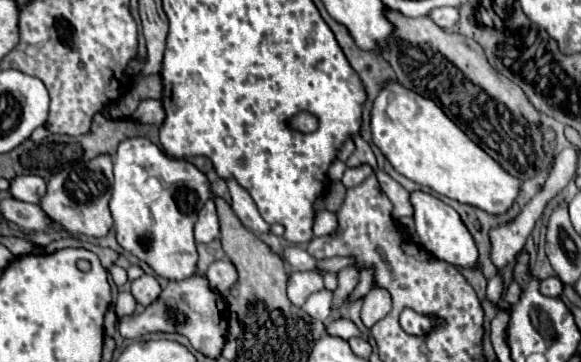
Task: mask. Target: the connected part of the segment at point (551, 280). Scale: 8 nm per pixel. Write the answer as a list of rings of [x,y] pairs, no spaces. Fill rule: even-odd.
[[[549,277],[540,285],[542,294],[550,297],[558,297],[563,291],[563,283],[557,277]]]

